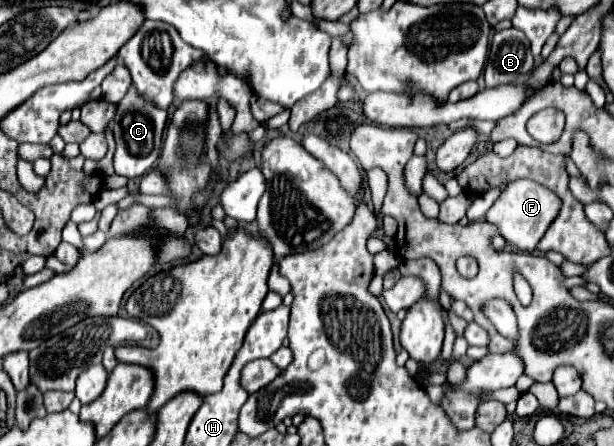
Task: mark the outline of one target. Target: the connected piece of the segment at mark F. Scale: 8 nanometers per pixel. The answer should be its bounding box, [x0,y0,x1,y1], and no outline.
[485,180,561,252]

